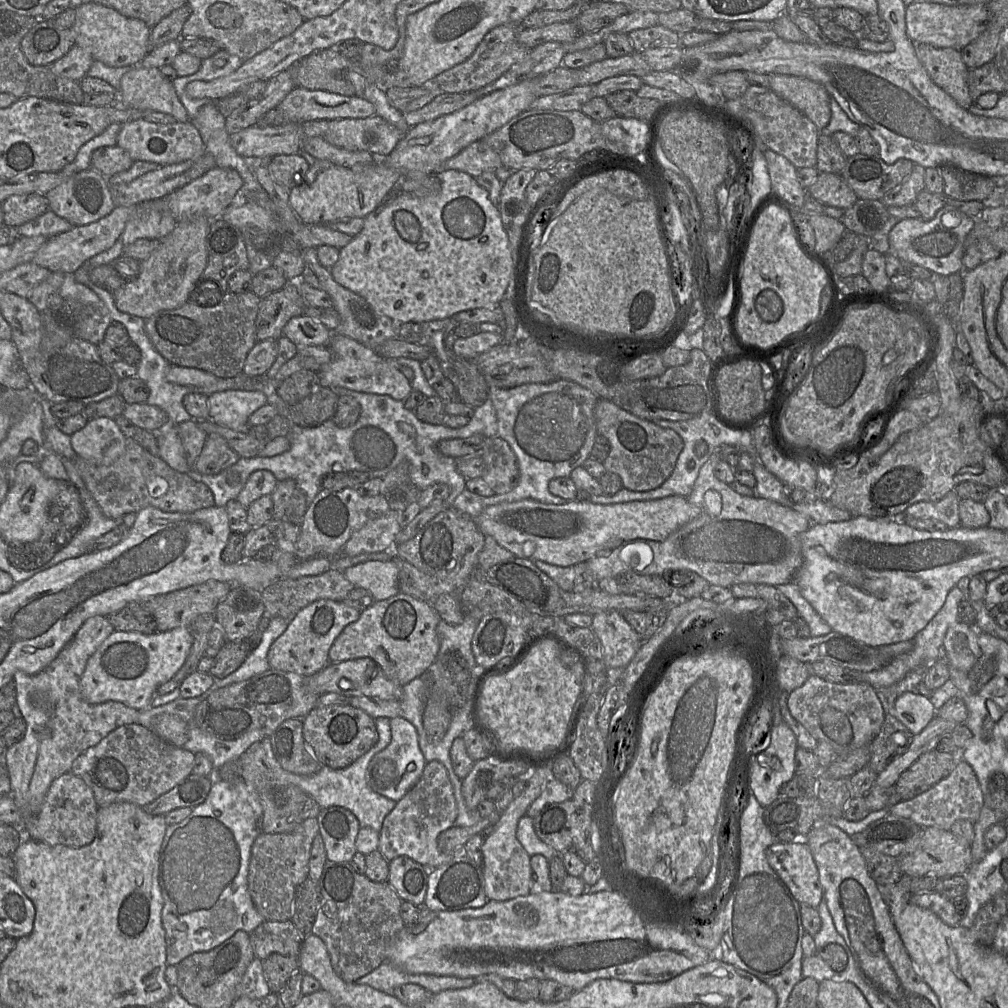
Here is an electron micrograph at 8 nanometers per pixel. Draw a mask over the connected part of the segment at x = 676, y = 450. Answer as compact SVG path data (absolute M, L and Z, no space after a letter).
M607 399L598 400L594 417L598 434L605 436L610 443L610 452L603 462L605 471L617 474L624 488L635 492L649 491L660 487L669 478L684 446L682 438L674 430L637 417Z

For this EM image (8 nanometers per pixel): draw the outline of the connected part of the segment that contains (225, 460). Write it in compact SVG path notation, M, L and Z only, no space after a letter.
M209 434L194 470L205 475L218 474L235 464L240 456L218 434Z

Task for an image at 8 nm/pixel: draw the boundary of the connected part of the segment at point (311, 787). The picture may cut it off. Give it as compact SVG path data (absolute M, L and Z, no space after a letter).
M379 717L374 720L379 735L377 743L367 753L359 757L346 768L331 769L327 766L322 766L317 773L308 776L290 773L281 767L272 751L270 738L265 737L262 740L262 744L265 750L268 766L274 777L280 783L298 786L311 796L321 809L326 809L332 806L343 807L355 815L359 821L360 827L369 827L380 833L385 817L396 806L396 802L371 790L366 782L366 770L374 755L385 749L391 742L390 720L391 719L385 717Z

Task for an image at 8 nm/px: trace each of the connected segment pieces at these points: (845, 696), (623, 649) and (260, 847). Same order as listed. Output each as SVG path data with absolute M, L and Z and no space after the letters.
M810 675L804 684L788 694L791 715L817 740L829 743L837 755L847 755L869 745L884 723L884 711L874 688L868 684L839 684Z
M618 611L594 614L590 628L601 642L602 661L607 668L625 668L642 644L637 632Z
M308 818L291 833L261 833L251 848L248 889L258 912L266 921L288 921L294 913L297 886L308 878L312 842L319 833L318 820Z

